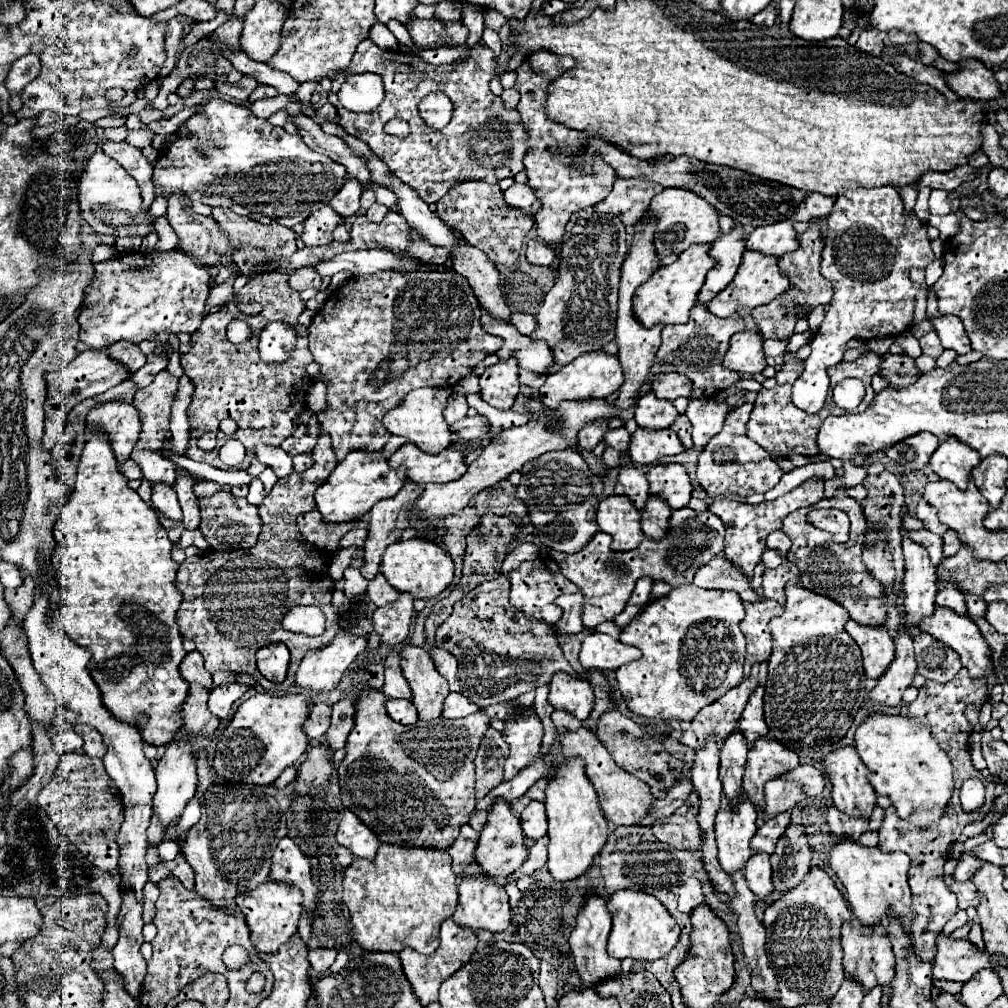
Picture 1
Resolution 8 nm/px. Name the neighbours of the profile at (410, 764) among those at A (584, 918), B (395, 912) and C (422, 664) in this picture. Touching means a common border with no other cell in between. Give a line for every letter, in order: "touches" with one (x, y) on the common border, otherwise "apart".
A: apart
B: touches (413, 846)
C: touches (429, 720)

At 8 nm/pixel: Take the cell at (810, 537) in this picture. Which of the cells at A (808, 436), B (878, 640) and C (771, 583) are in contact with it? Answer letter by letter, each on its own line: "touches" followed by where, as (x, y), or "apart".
A: apart
B: touches (865, 624)
C: touches (797, 568)

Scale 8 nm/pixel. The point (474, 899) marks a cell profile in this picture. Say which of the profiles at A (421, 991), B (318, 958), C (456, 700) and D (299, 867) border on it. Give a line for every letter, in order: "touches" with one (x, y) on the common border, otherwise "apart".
A: touches (463, 925)
B: apart
C: apart
D: apart

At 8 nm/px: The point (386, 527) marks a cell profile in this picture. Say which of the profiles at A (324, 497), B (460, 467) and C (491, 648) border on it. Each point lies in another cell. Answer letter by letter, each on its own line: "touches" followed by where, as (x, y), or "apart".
A: touches (386, 497)
B: touches (414, 481)
C: apart

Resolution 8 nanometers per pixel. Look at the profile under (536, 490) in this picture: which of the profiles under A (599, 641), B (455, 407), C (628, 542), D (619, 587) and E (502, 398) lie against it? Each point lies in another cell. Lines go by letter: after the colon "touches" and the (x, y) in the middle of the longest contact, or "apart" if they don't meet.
A: apart
B: apart
C: touches (596, 514)
D: touches (584, 545)
E: apart

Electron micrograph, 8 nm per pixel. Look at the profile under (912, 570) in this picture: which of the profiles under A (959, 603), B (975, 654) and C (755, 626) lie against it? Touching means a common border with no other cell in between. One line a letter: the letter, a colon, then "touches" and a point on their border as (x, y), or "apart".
A: touches (935, 596)
B: touches (926, 616)
C: apart

